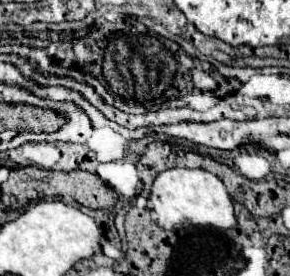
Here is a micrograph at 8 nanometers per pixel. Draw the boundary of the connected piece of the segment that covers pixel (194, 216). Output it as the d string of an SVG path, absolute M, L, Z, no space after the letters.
M171 168L161 172L153 182L149 204L149 208L157 216L157 224L165 230L179 230L189 226L213 226L219 230L227 230L237 224L233 200L227 194L225 184L215 174L201 168Z

